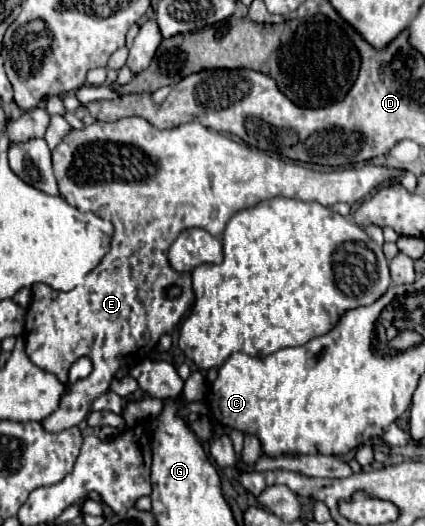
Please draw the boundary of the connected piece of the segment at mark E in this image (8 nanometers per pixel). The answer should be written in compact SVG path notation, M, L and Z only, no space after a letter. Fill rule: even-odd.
M127 117L127 119L115 121L115 123L97 121L97 123L93 123L93 125L85 127L85 129L81 129L81 131L73 129L73 131L71 131L71 133L53 149L53 169L55 169L55 177L57 177L57 185L59 185L61 197L63 197L67 203L75 205L77 209L93 211L95 215L99 215L99 217L103 217L103 219L109 219L109 221L113 223L113 227L115 227L115 233L113 233L113 239L111 239L111 251L109 251L109 253L103 257L103 261L85 277L83 287L77 287L77 291L73 289L73 291L67 291L67 293L59 293L59 291L53 291L51 287L47 287L47 285L33 285L33 287L31 287L31 289L33 289L33 301L31 301L31 307L27 309L27 315L25 315L25 331L23 331L25 341L27 341L27 355L29 355L29 359L31 359L37 367L41 367L43 371L49 371L49 373L57 375L61 381L67 381L69 369L71 369L71 365L73 365L79 357L89 357L89 359L93 361L93 373L91 373L87 379L75 381L75 383L71 385L71 391L63 397L59 409L57 409L51 417L45 417L45 419L43 419L43 427L45 427L47 431L63 431L63 429L69 429L69 427L73 427L73 425L79 425L79 423L89 415L89 411L91 411L91 409L89 409L89 403L109 389L111 377L115 377L115 373L119 371L119 367L123 367L123 365L133 367L133 365L137 365L139 361L145 361L145 359L151 355L151 351L155 349L159 337L161 337L163 333L171 333L171 331L175 329L175 325L183 319L183 315L191 309L191 305L193 305L193 301L195 301L193 289L191 289L191 275L189 275L189 285L183 285L183 279L185 279L185 277L183 277L181 273L173 271L173 269L169 267L169 261L167 261L167 249L169 249L171 243L179 237L181 231L193 229L193 227L201 227L201 229L209 231L211 235L219 237L219 235L223 233L227 221L229 221L237 211L247 209L247 207L253 207L253 205L257 205L257 203L263 201L263 199L281 197L281 195L283 195L283 197L291 197L291 199L299 199L299 201L317 201L317 203L321 203L321 205L325 205L325 207L333 207L335 203L349 203L349 205L353 205L353 203L365 199L365 197L367 197L373 189L377 189L379 185L393 183L393 181L397 181L397 179L405 173L403 169L389 169L389 167L385 167L385 165L371 165L371 163L367 163L367 165L363 165L363 167L359 167L359 169L311 171L311 169L301 167L301 165L295 163L295 161L285 161L285 159L281 159L281 157L267 155L267 153L261 151L261 149L249 147L249 145L245 145L245 143L237 143L237 141L233 141L231 137L225 137L225 135L221 135L221 133L217 133L217 131L213 131L213 129L207 129L207 127L203 127L201 123L195 123L195 121L185 123L185 125L179 125L179 127L173 127L173 129L163 129L163 131L161 131L161 129L155 129L149 121L143 121L141 117ZM169 287L181 287L181 295L169 299L169 295L167 295L167 289L169 289Z

